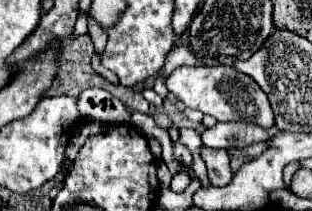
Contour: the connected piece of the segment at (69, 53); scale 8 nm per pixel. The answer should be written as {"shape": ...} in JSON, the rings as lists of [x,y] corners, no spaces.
{"shape":[[[88,35],[70,39],[62,49],[62,69],[46,95],[78,95],[88,87],[102,87],[110,91],[110,87],[114,85],[110,85],[90,67],[92,53],[94,45]]]}

